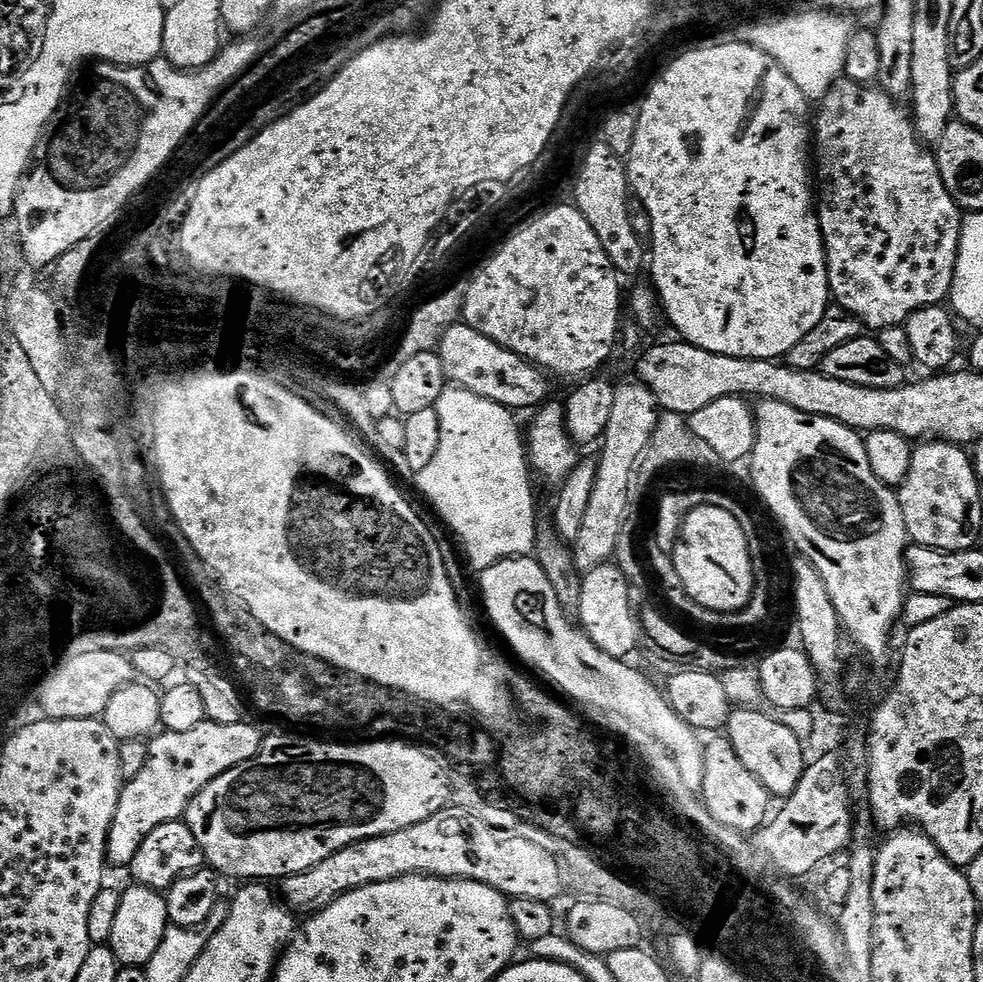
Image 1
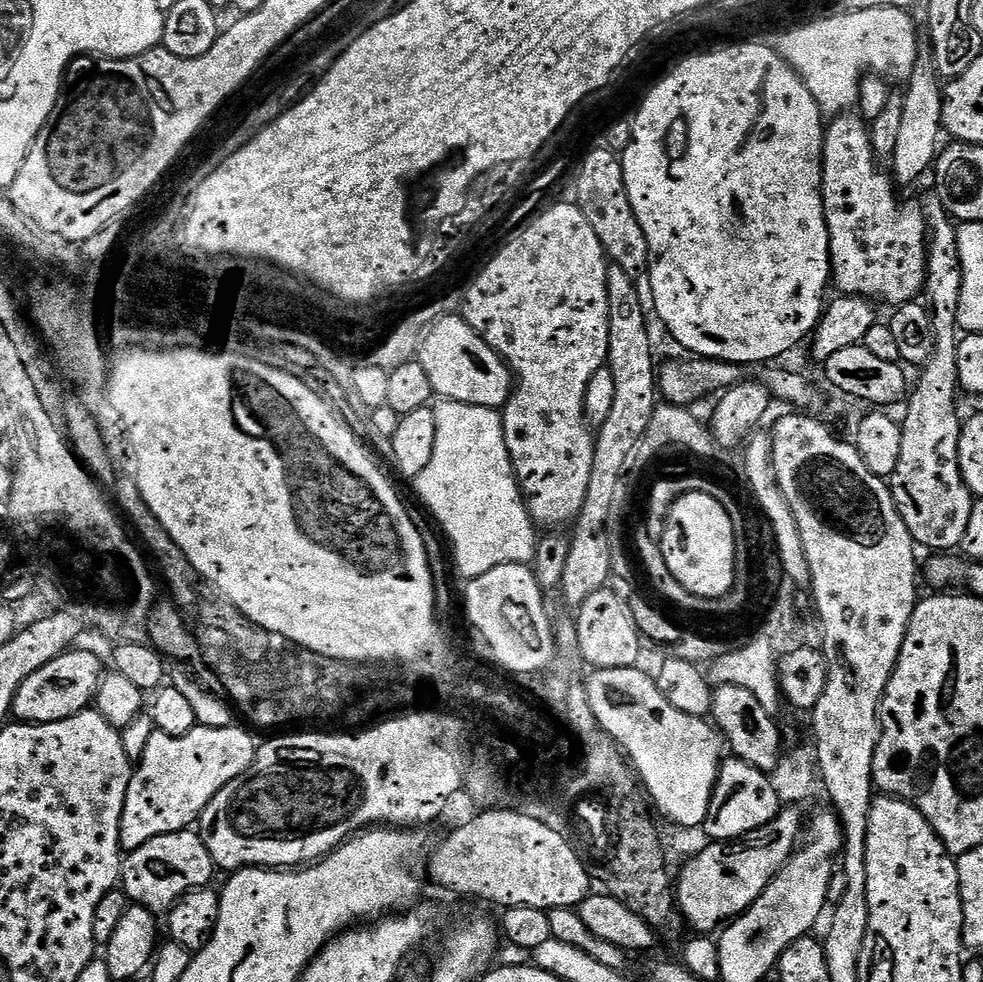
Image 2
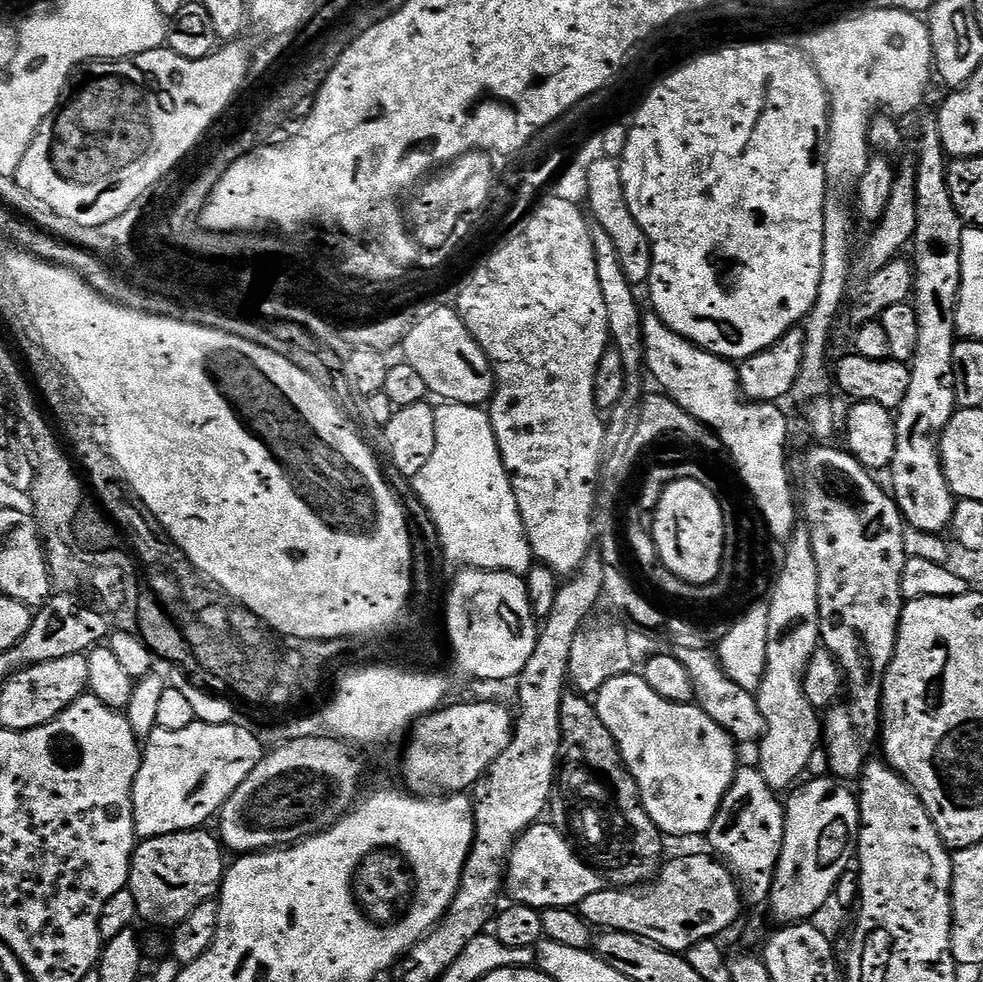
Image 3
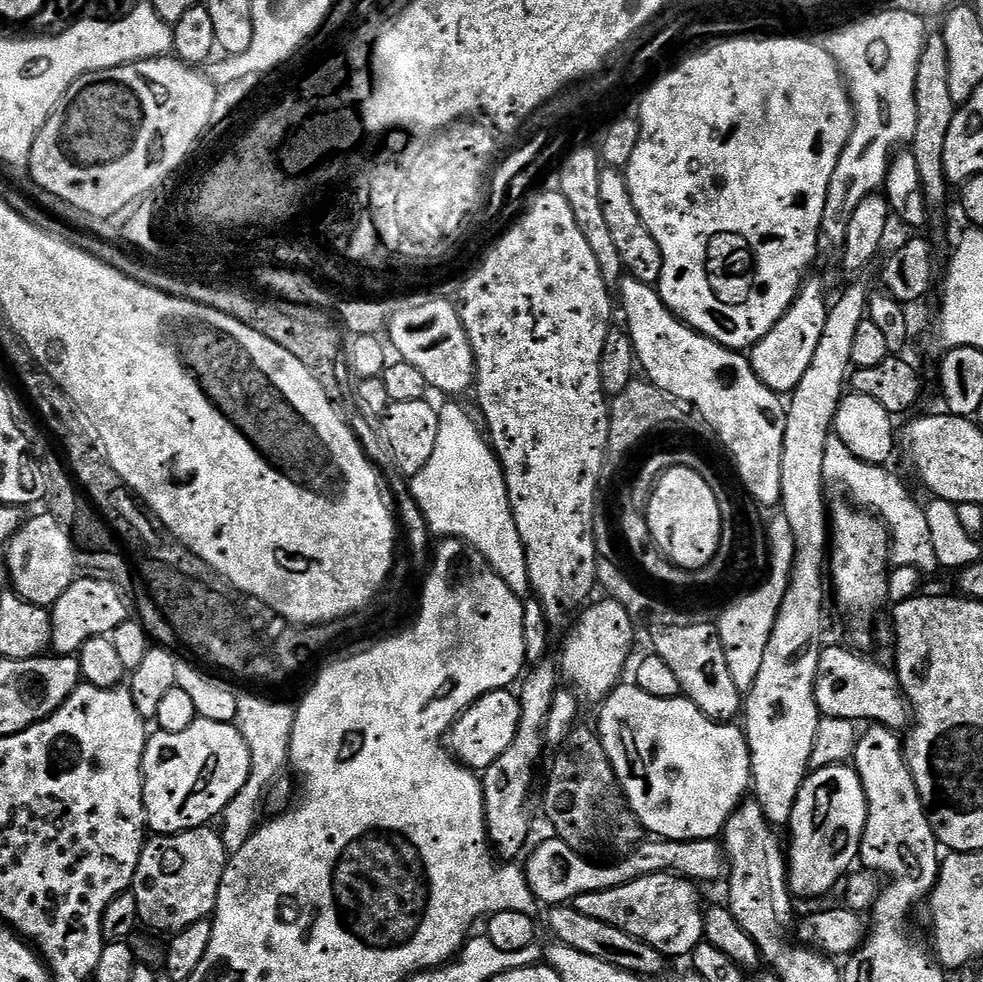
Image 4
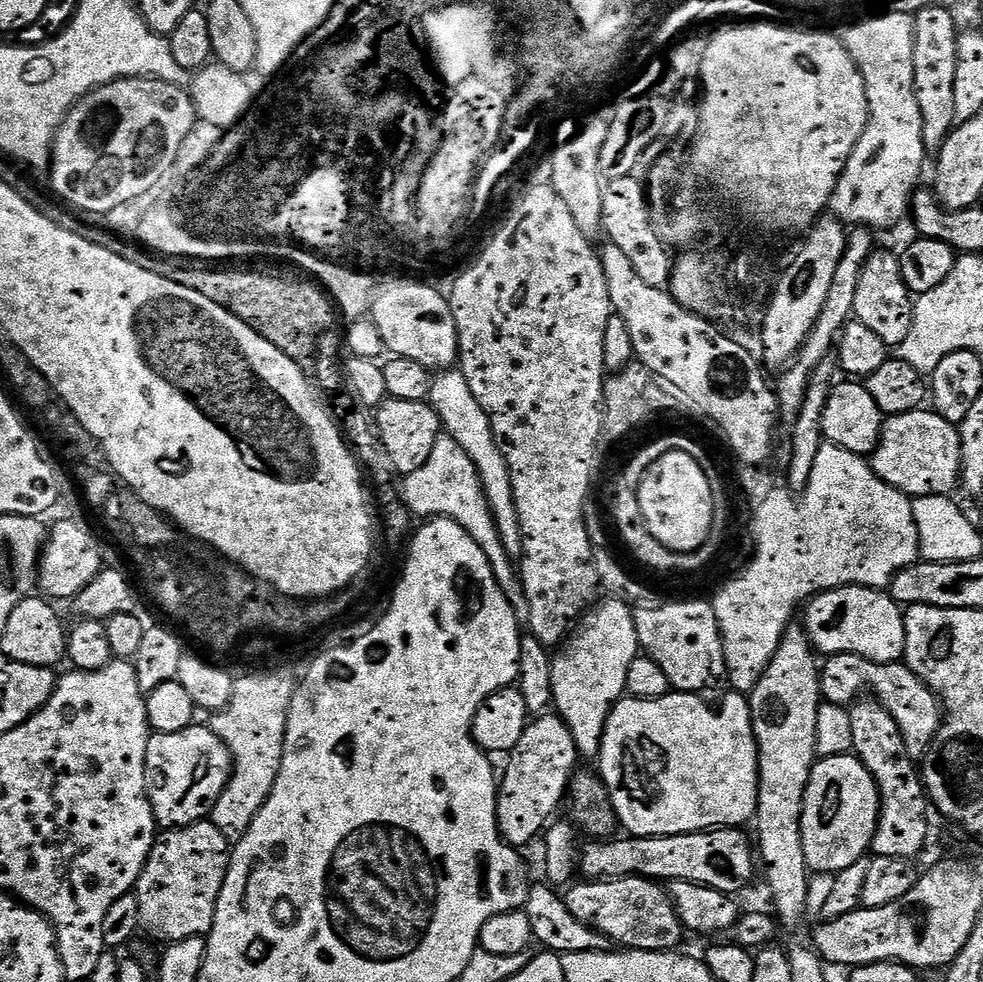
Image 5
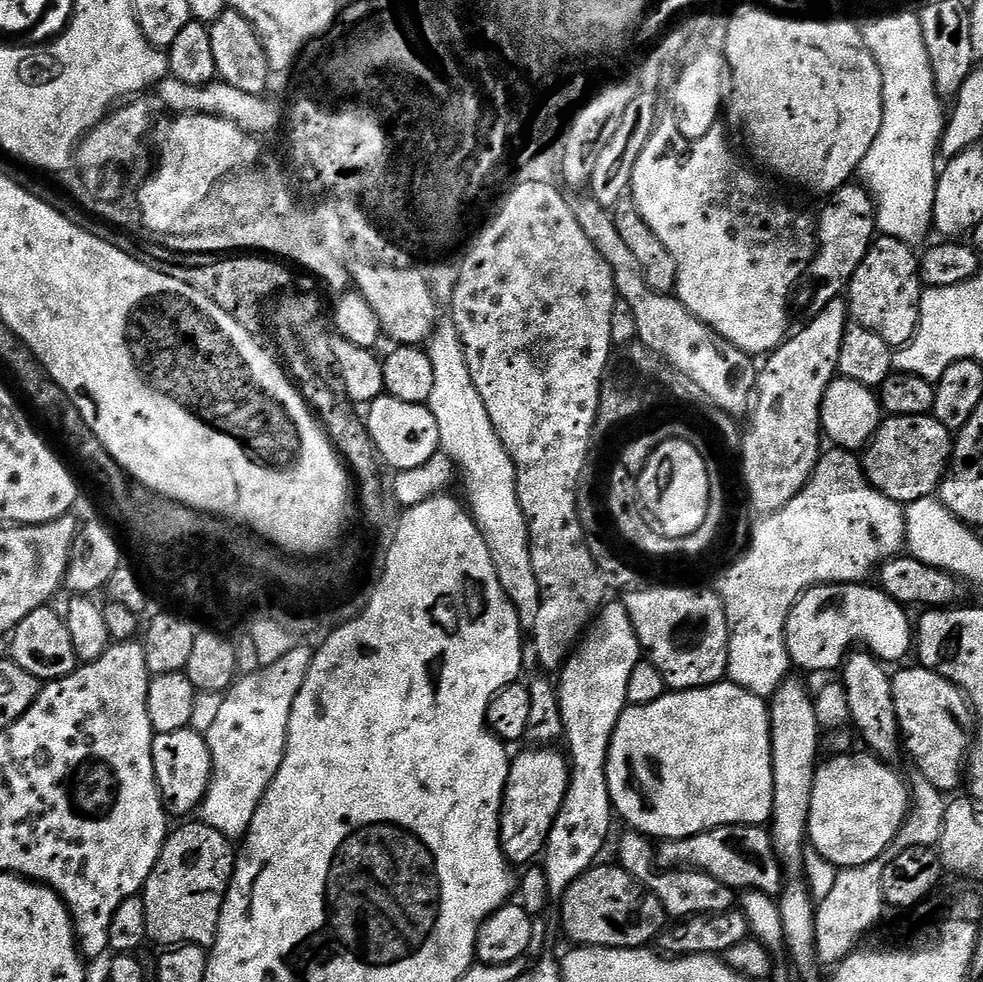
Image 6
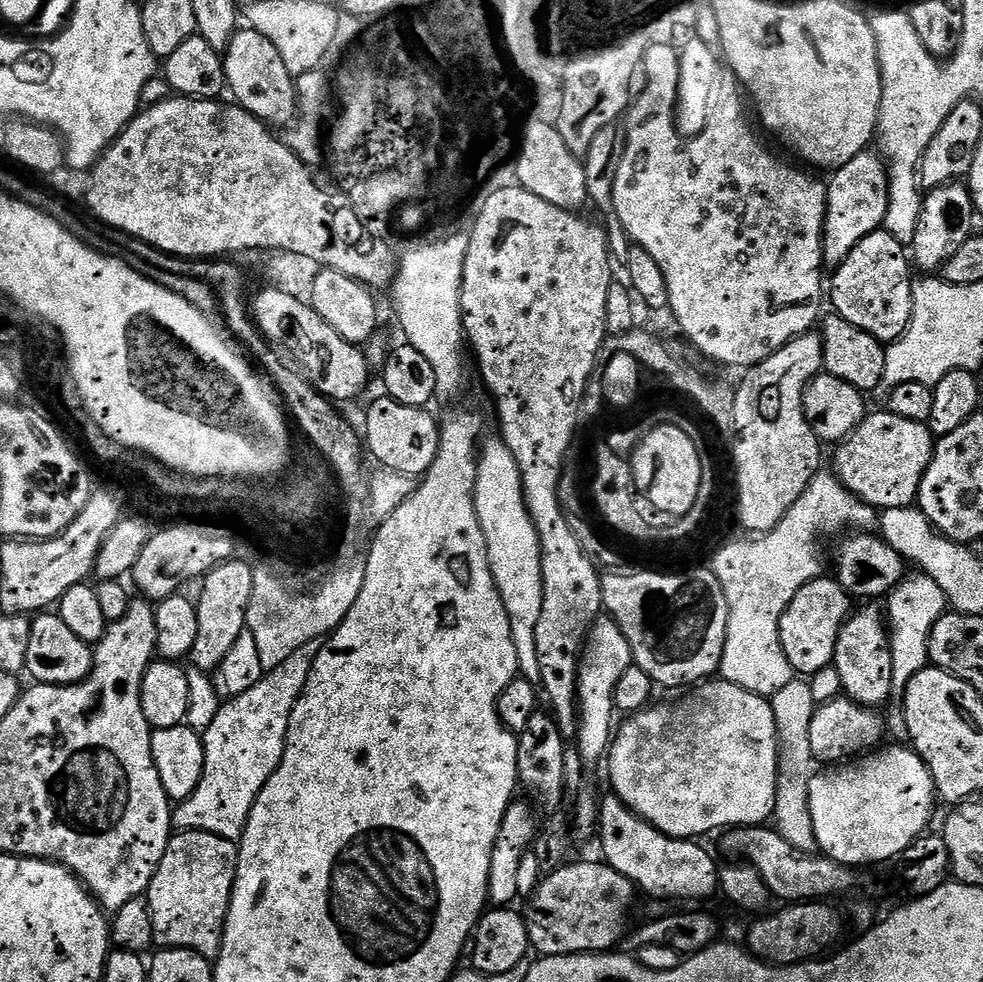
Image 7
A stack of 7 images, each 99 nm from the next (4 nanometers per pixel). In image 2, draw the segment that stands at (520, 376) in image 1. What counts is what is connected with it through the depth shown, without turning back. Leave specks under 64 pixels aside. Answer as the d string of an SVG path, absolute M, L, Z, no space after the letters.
M463 315L441 316L424 334L418 353L437 397L483 408L503 409L512 396L514 373L502 357L466 323Z

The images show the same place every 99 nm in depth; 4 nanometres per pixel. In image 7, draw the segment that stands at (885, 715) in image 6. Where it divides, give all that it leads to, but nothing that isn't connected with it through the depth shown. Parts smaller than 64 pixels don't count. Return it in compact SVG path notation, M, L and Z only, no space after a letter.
M864 608L851 613L837 636L834 667L841 675L843 695L865 708L883 709L883 704L894 696L889 635L885 613L881 609L879 612L876 608Z

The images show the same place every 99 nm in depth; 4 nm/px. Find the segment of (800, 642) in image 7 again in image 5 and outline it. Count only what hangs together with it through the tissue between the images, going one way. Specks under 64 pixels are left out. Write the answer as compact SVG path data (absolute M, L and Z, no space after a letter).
M856 585L828 588L811 597L805 607L802 624L817 653L824 656L854 653L880 665L903 661L906 648L905 611L891 593Z

